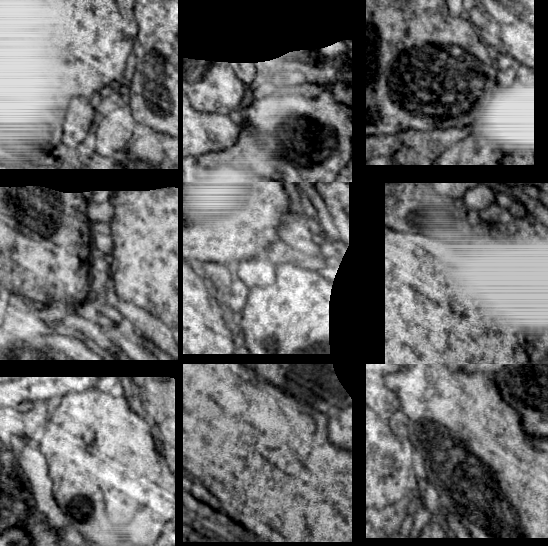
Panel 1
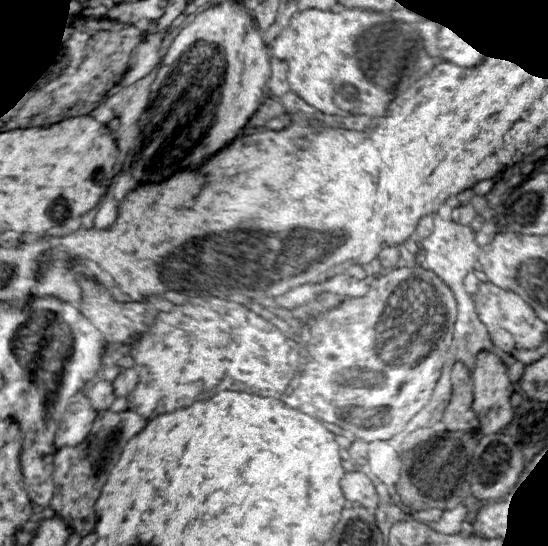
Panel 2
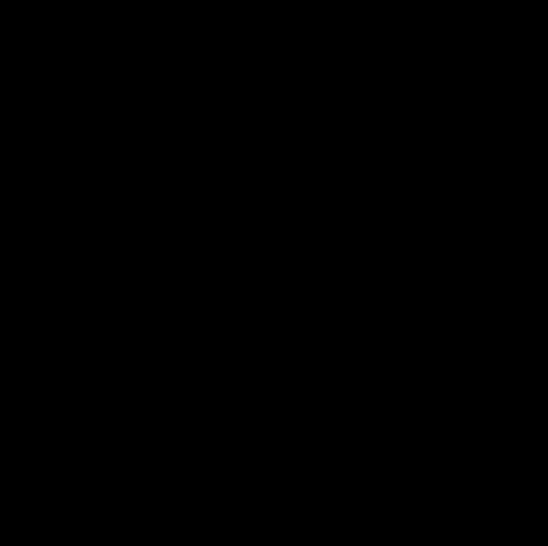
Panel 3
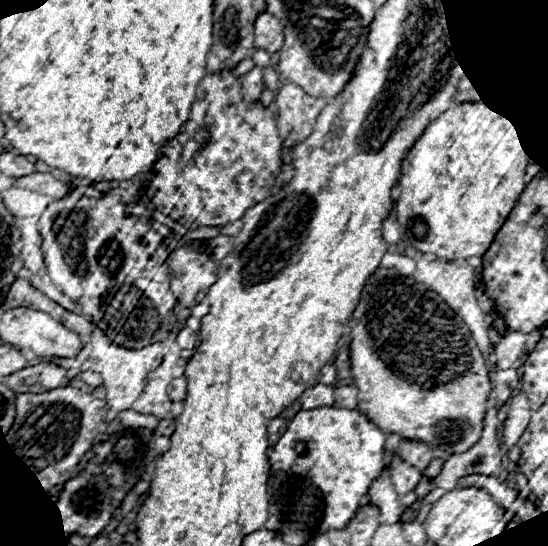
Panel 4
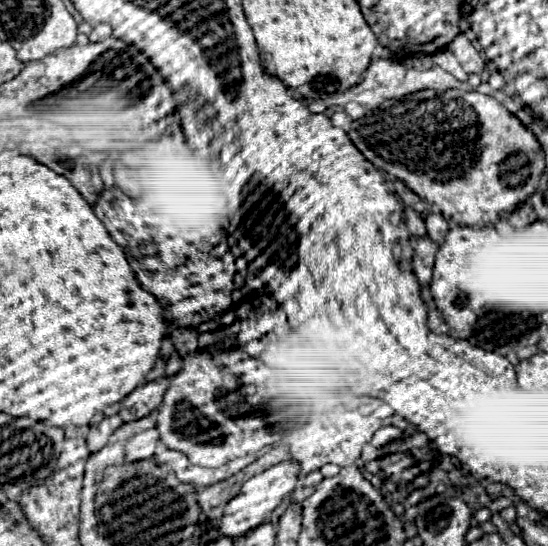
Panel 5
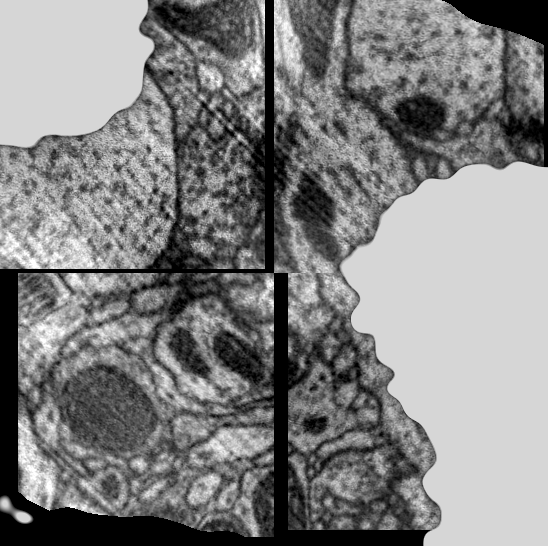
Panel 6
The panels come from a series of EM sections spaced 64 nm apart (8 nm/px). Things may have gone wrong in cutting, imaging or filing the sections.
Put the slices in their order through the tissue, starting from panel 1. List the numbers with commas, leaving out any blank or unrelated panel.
1, 2, 4, 5, 6

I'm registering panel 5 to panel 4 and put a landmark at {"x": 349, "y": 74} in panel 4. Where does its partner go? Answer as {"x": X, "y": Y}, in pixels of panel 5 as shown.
{"x": 167, "y": 72}

